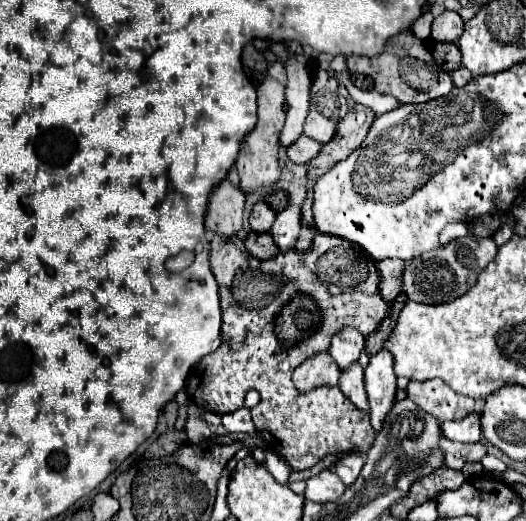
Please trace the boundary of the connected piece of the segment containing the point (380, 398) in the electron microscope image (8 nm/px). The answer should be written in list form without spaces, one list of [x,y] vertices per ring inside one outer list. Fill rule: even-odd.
[[[380,350],[370,358],[366,368],[366,392],[370,400],[370,420],[378,432],[396,400],[394,356],[388,350]]]

